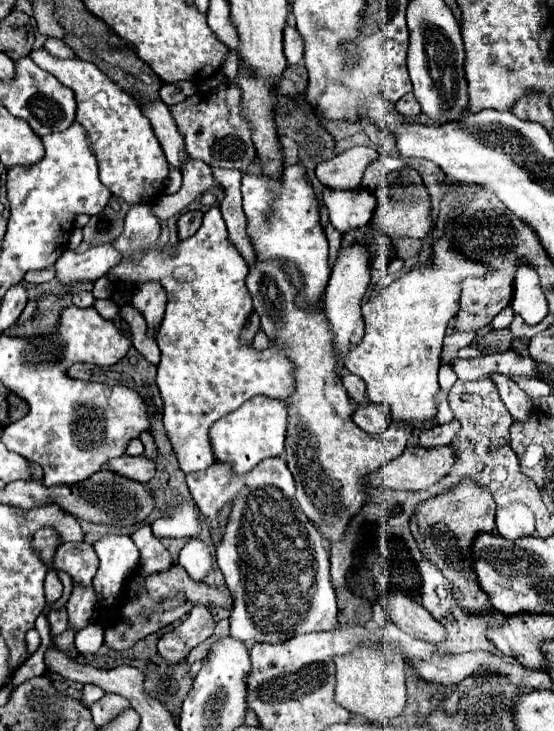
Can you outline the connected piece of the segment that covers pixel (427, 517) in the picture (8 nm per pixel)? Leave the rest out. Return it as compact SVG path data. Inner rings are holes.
M463 480L455 488L445 490L433 500L419 504L411 520L411 532L419 544L421 554L433 564L437 564L443 576L449 578L449 582L453 584L453 598L463 610L485 612L493 608L491 600L485 596L485 592L481 592L481 586L477 584L477 576L473 572L471 546L481 532L497 534L495 510L497 506L489 496L487 488L475 484L473 480Z

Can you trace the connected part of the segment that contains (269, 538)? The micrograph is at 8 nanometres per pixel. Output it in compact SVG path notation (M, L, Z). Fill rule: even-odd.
M267 458L245 476L237 476L231 464L215 462L207 470L187 474L187 486L199 510L211 520L211 530L217 530L211 534L217 540L217 564L235 600L229 618L231 636L235 640L279 644L293 638L295 634L331 630L337 626L337 602L329 580L327 542L299 508L295 500L295 482L283 458ZM227 504L231 506L231 512L225 526L221 528L219 512Z

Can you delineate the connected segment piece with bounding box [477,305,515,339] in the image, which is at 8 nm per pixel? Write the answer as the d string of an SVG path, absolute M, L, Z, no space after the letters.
M511 305L505 307L493 320L485 327L481 328L477 332L477 339L482 338L485 334L489 333L492 330L498 330L505 327L509 327L513 318L514 312L511 308Z

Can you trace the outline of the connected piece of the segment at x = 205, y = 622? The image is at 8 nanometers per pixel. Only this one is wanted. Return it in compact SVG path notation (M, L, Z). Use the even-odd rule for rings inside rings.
M195 606L189 612L189 618L175 630L159 638L159 654L167 660L169 666L177 666L199 642L213 636L215 620L207 606Z

